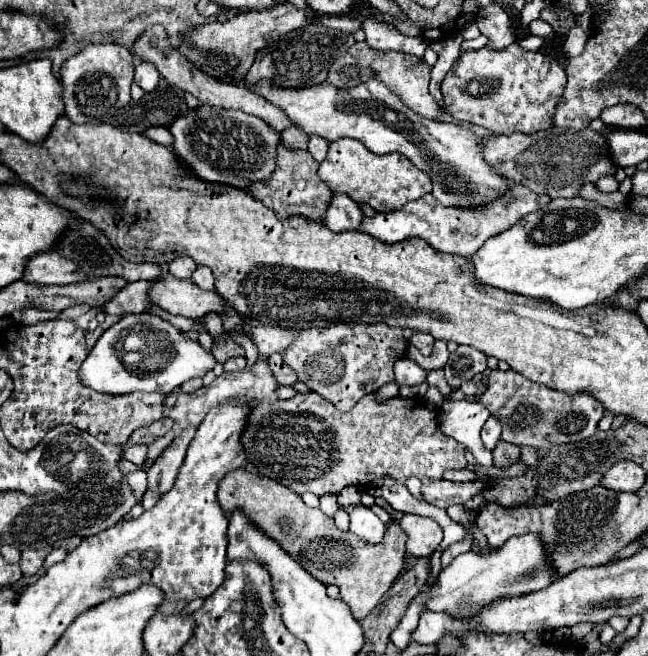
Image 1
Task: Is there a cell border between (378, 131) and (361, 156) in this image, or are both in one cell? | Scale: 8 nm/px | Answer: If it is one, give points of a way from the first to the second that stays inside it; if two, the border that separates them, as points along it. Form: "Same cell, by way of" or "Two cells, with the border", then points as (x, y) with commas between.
Two cells, with the border (329, 143), (336, 142), (336, 140), (341, 140), (342, 138), (351, 138), (362, 142), (374, 154), (382, 155), (396, 151), (408, 159)

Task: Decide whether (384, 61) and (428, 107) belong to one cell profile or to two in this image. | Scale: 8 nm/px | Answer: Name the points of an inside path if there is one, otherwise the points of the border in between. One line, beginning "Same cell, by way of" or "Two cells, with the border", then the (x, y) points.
Same cell, by way of (395, 64), (408, 87)

